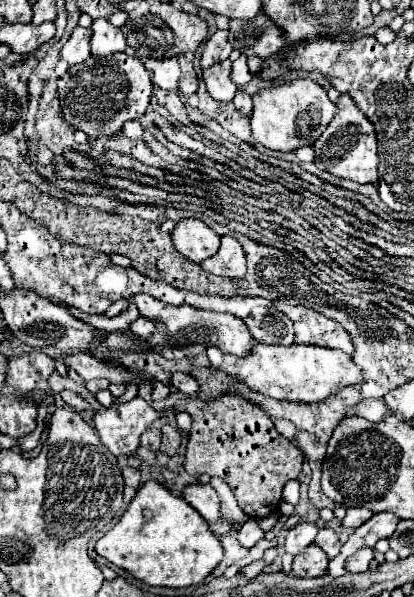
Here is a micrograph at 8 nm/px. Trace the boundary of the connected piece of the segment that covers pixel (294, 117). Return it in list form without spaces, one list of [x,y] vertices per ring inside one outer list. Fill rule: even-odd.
[[[297,78],[285,84],[269,86],[257,94],[253,94],[253,114],[251,114],[251,130],[253,138],[271,150],[297,150],[299,146],[313,144],[327,124],[335,118],[337,104],[329,100],[327,92],[311,78]]]

